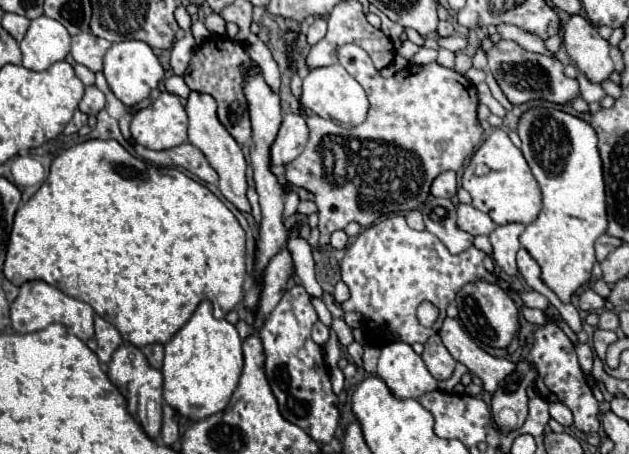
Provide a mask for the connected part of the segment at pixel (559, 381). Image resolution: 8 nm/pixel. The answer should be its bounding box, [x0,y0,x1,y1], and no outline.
[528,325,600,433]

